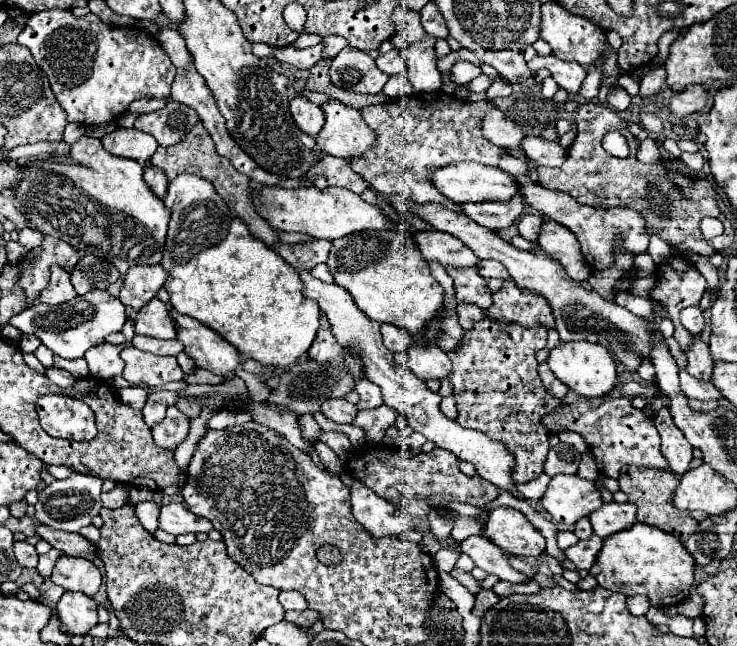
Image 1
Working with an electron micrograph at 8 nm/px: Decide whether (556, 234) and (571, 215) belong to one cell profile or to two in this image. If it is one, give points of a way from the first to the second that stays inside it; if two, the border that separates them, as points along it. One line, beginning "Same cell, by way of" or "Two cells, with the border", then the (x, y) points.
Two cells, with the border (545, 218), (553, 219), (560, 223), (560, 225), (564, 225), (576, 236), (576, 239), (580, 242), (584, 259), (586, 259), (593, 271)

